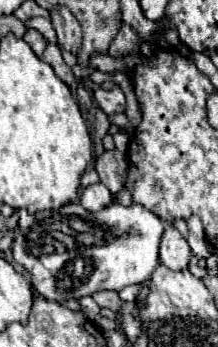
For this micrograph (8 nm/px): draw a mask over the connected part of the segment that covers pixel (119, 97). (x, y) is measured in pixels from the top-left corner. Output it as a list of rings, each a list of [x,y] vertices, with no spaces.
[[[114,87],[110,91],[104,89],[96,89],[94,91],[94,99],[98,103],[98,107],[106,113],[106,115],[114,115],[114,113],[124,113],[126,111],[126,97],[122,93],[120,87]]]

